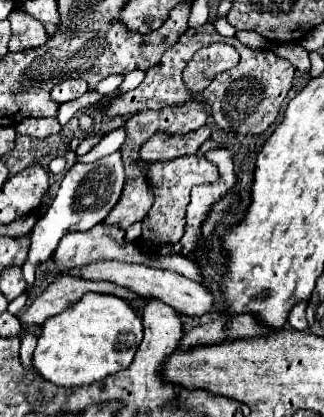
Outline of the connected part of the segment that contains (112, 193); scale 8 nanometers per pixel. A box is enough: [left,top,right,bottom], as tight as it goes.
[22,152,126,284]

